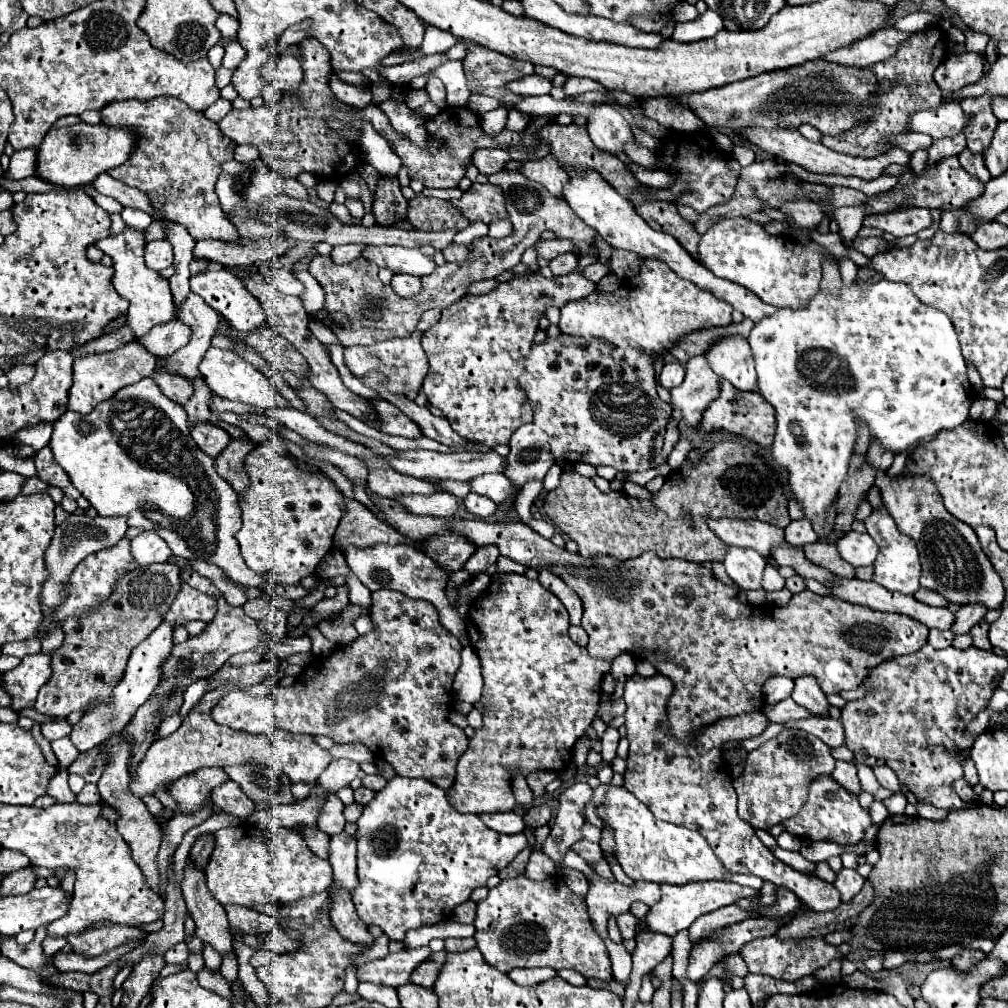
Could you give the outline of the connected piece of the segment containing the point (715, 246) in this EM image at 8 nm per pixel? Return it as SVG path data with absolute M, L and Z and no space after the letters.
M749 218L723 220L707 230L699 242L699 260L715 276L737 282L757 294L763 302L777 308L805 308L819 292L823 276L823 258L831 252L819 244L797 246L791 238L771 236Z

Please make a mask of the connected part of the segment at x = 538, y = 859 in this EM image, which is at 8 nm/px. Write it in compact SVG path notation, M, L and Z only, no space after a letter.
M533 850L525 876L531 880L545 880L549 876L553 876L557 872L557 866L553 864L553 860L549 856L545 856L541 850Z

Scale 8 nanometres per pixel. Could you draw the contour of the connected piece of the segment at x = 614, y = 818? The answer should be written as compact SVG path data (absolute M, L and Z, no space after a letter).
M609 786L603 802L597 806L597 816L613 830L615 834L615 854L623 872L631 880L647 880L659 884L687 884L695 880L729 880L755 890L761 890L763 880L747 874L725 874L723 864L715 858L713 850L707 846L707 840L683 826L675 826L663 820L657 820L643 802L639 802L623 786Z

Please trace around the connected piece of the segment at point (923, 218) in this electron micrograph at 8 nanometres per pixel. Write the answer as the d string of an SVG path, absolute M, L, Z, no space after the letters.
M899 208L887 214L871 214L865 218L863 224L881 228L897 238L903 238L931 226L931 210L929 208L907 208L907 210Z

